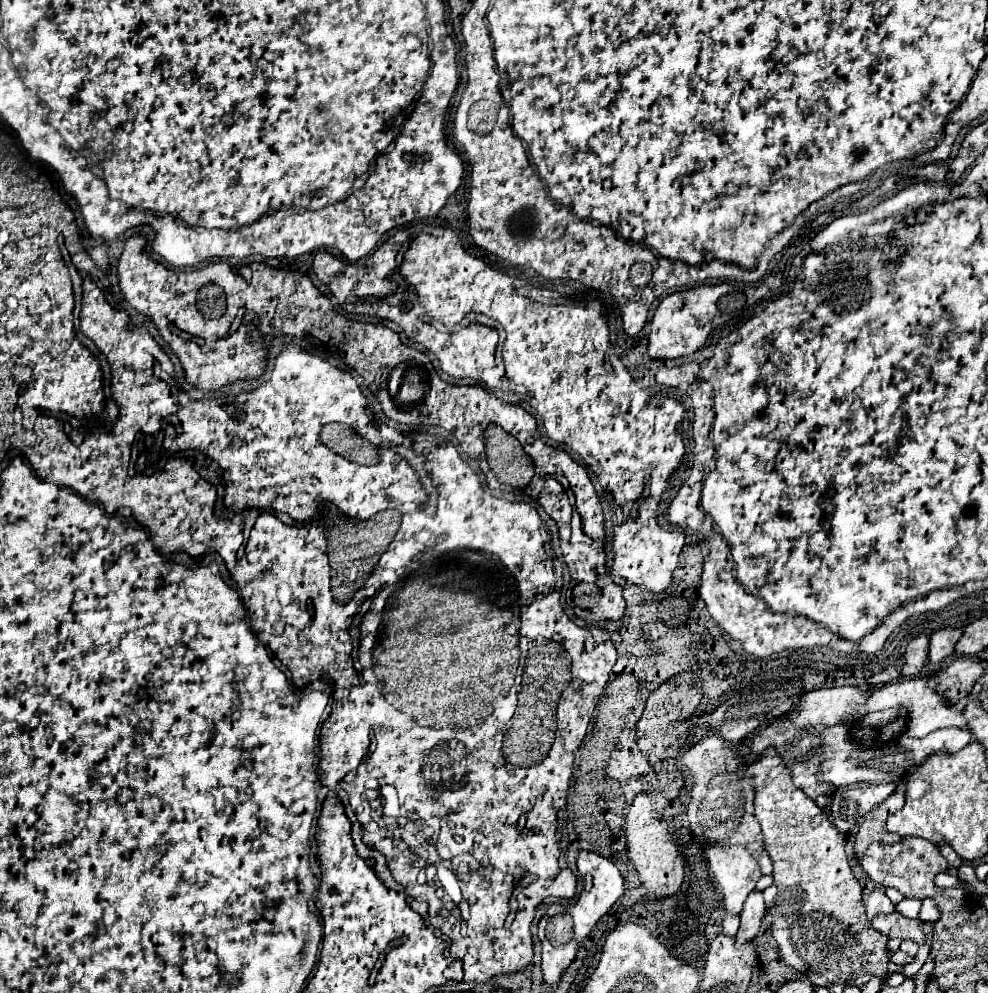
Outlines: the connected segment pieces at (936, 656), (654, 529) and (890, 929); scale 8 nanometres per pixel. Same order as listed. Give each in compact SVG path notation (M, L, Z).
M941 629L931 635L931 647L929 647L929 659L933 663L943 663L947 657L955 653L955 645L961 639L963 629Z
M641 509L639 519L628 519L620 525L613 525L613 529L615 529L615 539L613 539L611 575L619 575L637 587L645 587L651 593L663 593L671 585L673 571L679 565L679 553L685 545L685 533L669 533L669 531L661 529L657 525L657 509Z
M891 913L891 915L879 915L873 919L873 927L881 933L885 933L891 941L893 939L915 939L922 937L922 920L903 917L901 913Z

